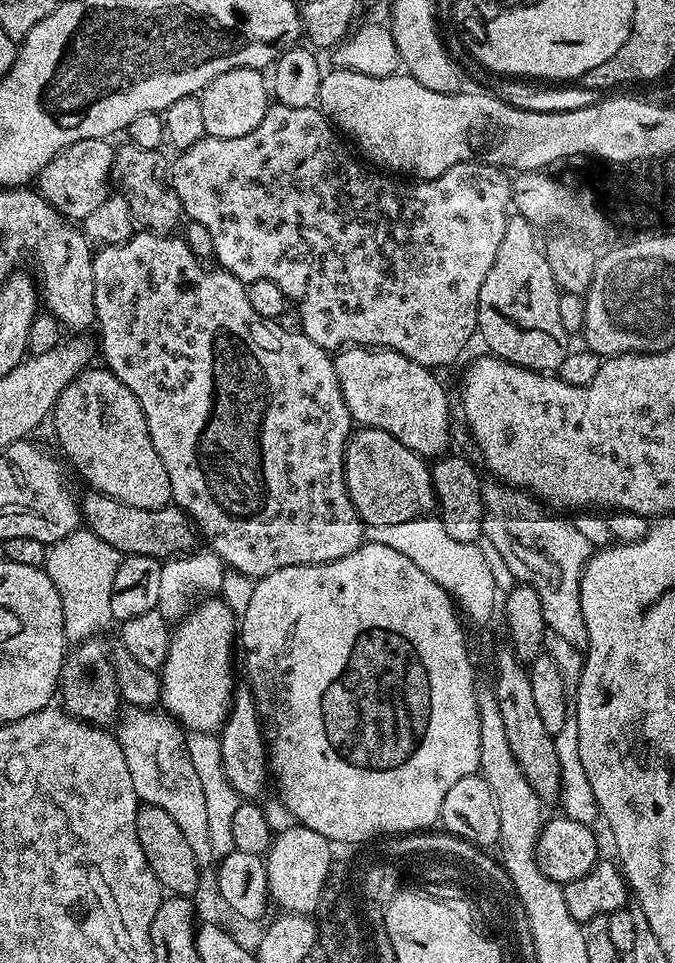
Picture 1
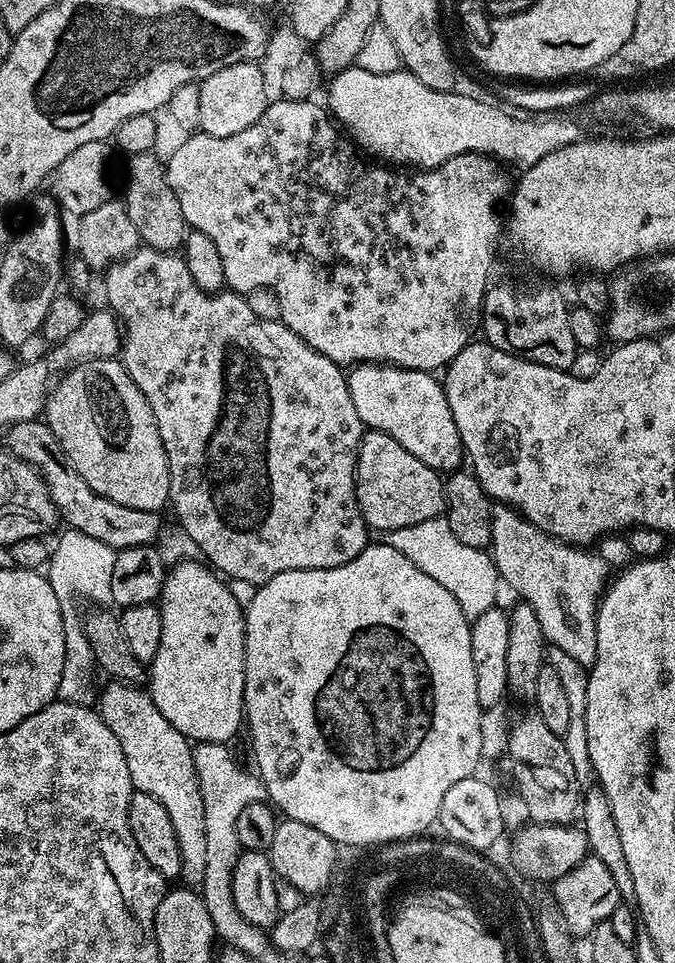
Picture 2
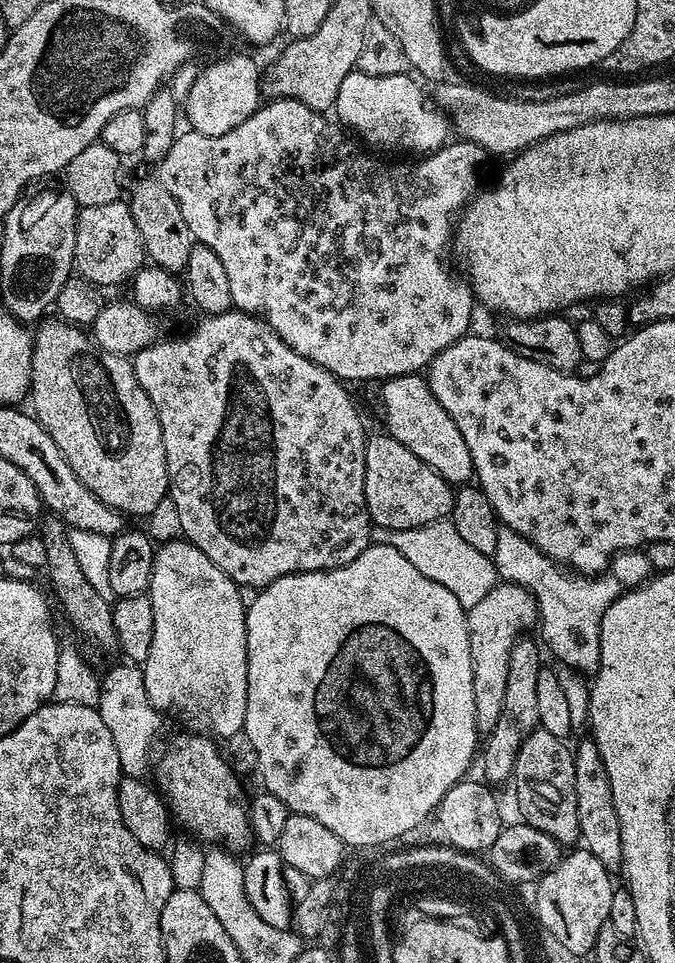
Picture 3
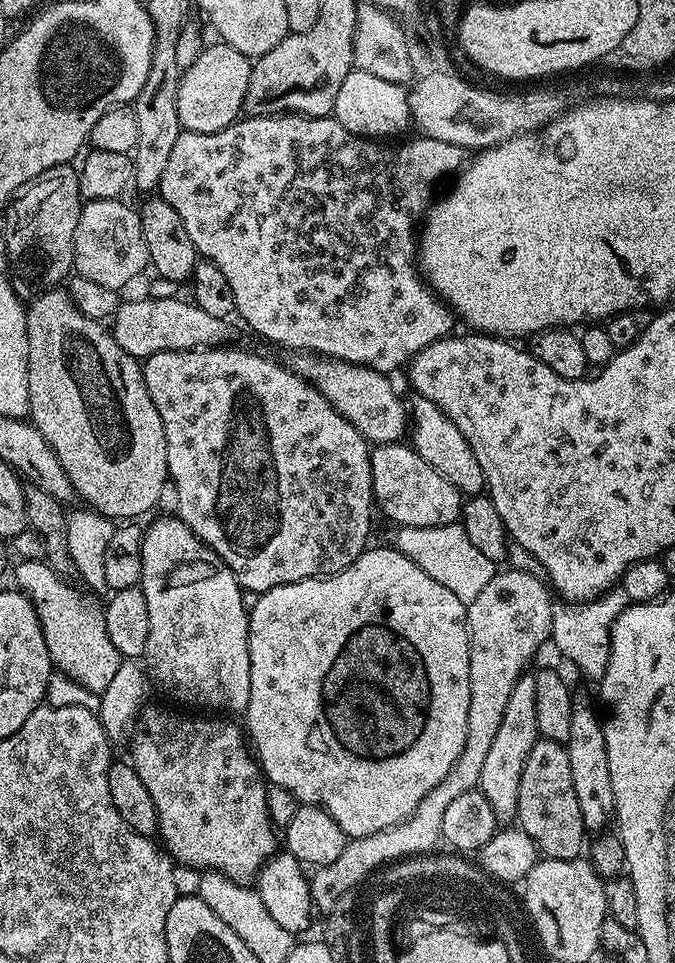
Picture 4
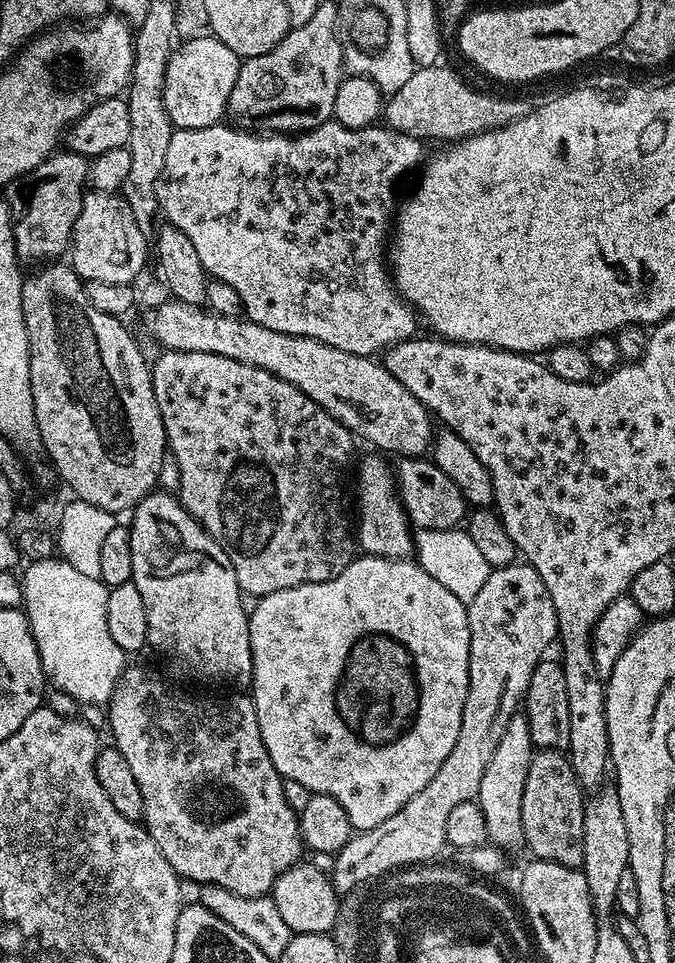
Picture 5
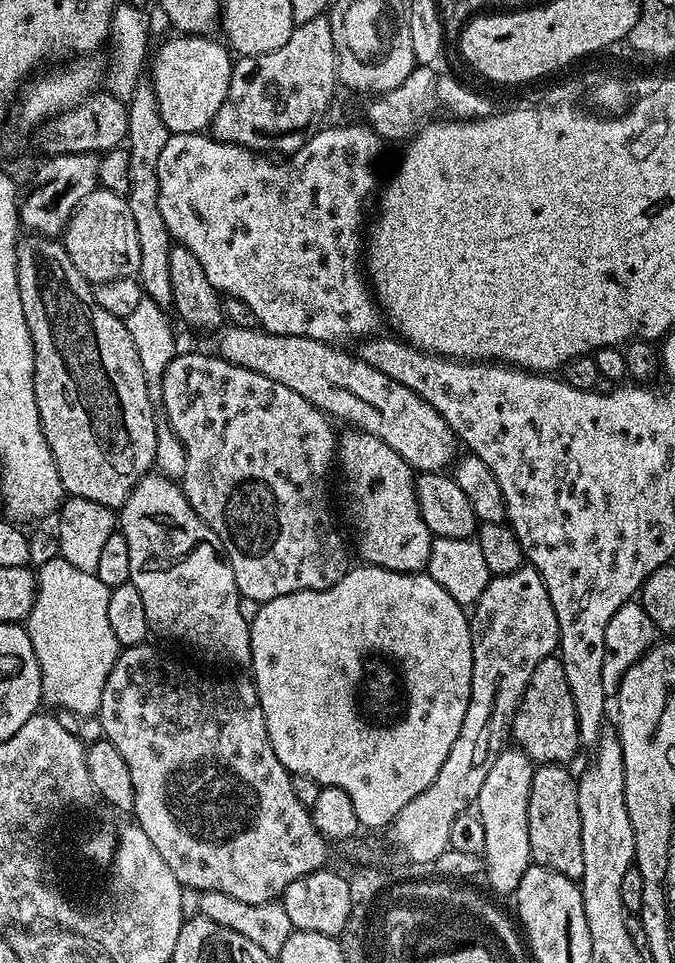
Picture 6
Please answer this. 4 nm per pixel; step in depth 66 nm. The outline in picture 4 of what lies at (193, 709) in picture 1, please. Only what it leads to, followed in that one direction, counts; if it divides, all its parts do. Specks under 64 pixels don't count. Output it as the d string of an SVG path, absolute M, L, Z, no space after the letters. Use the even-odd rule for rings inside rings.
M165 515L159 519L144 528L142 578L138 585L142 590L142 594L146 594L146 606L150 609L150 631L147 639L147 650L144 655L144 662L149 675L152 678L154 676L166 689L174 692L186 702L192 702L208 708L222 708L230 711L227 712L230 714L236 714L232 712L243 713L248 709L250 698L249 609L244 607L245 593L242 591L240 583L234 578L234 574L226 566L226 562L222 562L220 555L214 550L210 550L210 546L203 544L181 520L175 515Z

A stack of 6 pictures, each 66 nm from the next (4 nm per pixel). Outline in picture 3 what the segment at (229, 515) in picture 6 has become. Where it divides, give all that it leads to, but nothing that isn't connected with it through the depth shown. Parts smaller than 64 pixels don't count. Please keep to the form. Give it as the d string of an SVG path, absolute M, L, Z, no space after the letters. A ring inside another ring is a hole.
M233 310L217 316L204 314L199 318L201 320L193 326L192 332L176 336L173 340L157 339L155 344L146 346L131 357L138 386L146 390L146 398L150 398L162 426L162 446L166 446L168 467L168 495L178 510L183 539L198 546L198 550L202 550L202 554L206 554L206 558L210 558L210 562L221 568L237 586L251 590L265 588L283 576L293 576L299 572L329 572L354 562L354 558L358 558L358 554L362 554L373 539L374 525L364 493L366 431L351 394L344 389L347 387L330 370L310 362L310 358L302 358L298 350L286 346L273 328L251 312Z

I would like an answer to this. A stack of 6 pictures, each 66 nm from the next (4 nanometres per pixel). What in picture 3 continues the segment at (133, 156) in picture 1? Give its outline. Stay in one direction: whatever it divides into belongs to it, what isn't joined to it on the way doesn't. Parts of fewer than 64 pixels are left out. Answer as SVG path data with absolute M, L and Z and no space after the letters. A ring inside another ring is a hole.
M159 179L140 180L133 188L131 185L126 203L134 218L134 226L138 226L138 234L144 243L145 257L155 267L165 268L173 274L183 273L194 241L190 226L186 226L186 218L182 218L182 210L178 210L178 202L174 202L174 194L170 194L170 190L166 190L166 186L162 186Z

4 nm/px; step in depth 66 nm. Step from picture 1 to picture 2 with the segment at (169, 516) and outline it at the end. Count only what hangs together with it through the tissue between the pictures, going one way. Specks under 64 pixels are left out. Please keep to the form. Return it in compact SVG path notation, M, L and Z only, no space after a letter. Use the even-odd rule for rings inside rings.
M43 419L18 422L7 429L7 447L20 460L34 465L40 477L50 490L50 498L54 502L61 521L65 520L68 528L87 534L90 538L98 538L98 542L106 542L106 546L114 549L130 546L155 545L162 533L160 512L150 510L130 510L130 506L118 506L118 502L110 502L110 498L102 498L102 494L94 494L90 486L86 486L86 478L74 470L66 450L54 438L54 430Z

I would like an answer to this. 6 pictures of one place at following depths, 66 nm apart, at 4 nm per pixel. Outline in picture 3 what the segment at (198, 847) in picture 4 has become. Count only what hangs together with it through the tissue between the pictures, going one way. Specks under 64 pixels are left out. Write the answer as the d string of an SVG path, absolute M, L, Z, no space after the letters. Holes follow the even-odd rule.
M183 734L172 745L168 752L161 758L160 772L155 780L163 799L168 805L168 811L174 817L177 825L182 824L190 830L189 835L197 841L209 840L207 843L212 846L227 848L233 854L240 854L240 851L254 840L252 830L252 817L250 815L250 800L244 797L244 788L236 777L234 769L228 765L226 757L220 753L220 748L215 739L210 735Z

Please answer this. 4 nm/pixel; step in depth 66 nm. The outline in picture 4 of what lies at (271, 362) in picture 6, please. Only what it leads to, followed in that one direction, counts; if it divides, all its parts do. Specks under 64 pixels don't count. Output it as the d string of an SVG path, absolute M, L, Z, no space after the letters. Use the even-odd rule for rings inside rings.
M176 296L143 298L121 303L110 321L114 339L131 356L147 358L156 352L190 352L202 348L218 348L229 343L232 328L222 316L206 314L199 306ZM302 352L293 357L293 360L290 360L292 371L297 372L304 380L309 380L327 398L330 406L334 406L338 414L342 414L363 434L365 440L378 445L394 444L405 439L410 428L410 412L406 404L400 401L399 394L392 389L392 384L388 381L391 379L385 373L376 372L364 364L347 364L341 360L330 360L327 356L317 356L310 352Z

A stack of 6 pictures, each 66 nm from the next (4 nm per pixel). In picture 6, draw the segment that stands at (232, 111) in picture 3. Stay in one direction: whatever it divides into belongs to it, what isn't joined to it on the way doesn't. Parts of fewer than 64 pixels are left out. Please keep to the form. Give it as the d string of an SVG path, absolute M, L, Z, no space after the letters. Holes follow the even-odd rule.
M172 34L157 52L155 49L151 57L152 94L169 133L204 132L211 125L214 114L218 114L218 106L222 106L226 90L230 90L233 53L219 39L212 39L216 38Z

